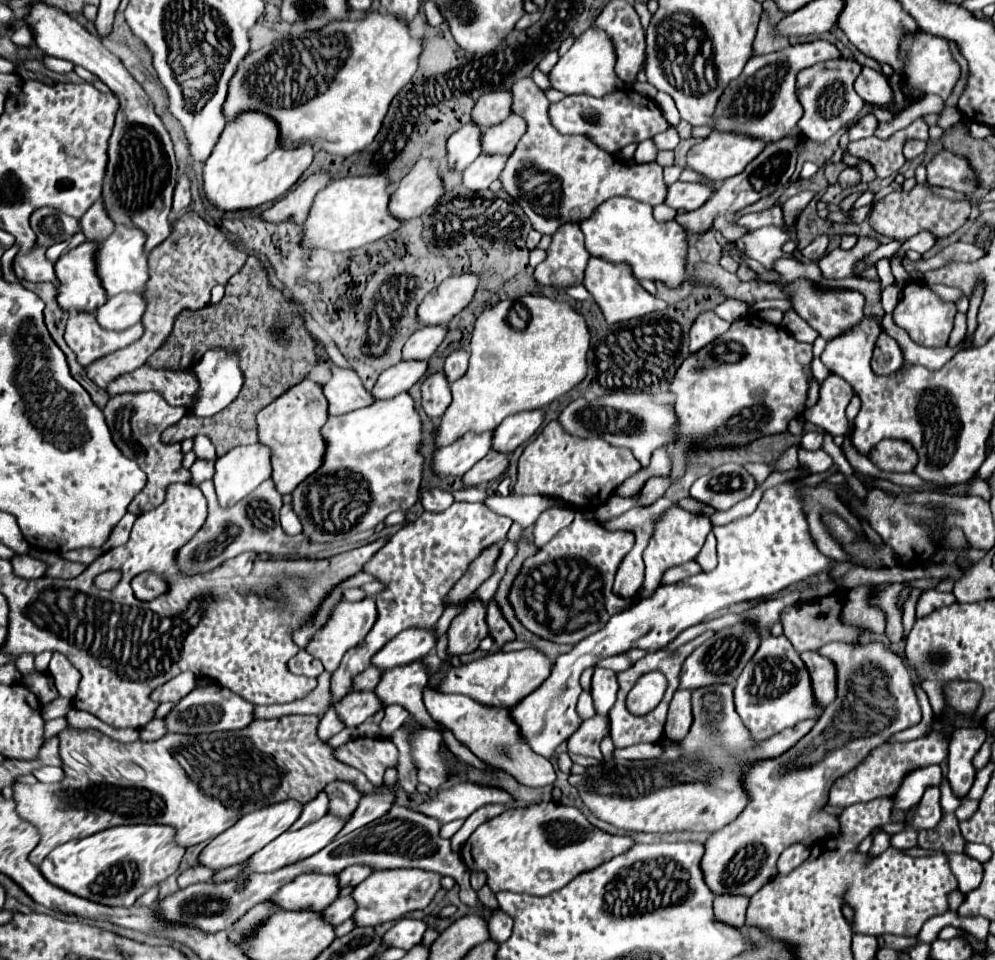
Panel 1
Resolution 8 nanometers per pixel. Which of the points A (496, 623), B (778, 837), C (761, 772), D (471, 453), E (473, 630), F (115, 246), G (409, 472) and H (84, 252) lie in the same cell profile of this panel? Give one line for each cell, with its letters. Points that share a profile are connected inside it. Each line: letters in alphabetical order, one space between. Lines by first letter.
A
B C
D
E
F
G
H

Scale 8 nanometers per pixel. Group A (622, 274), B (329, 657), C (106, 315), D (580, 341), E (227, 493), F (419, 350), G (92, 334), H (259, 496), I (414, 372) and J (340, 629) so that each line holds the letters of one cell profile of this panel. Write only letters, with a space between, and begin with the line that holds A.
A
B J
C
D
E
F
G
H
I

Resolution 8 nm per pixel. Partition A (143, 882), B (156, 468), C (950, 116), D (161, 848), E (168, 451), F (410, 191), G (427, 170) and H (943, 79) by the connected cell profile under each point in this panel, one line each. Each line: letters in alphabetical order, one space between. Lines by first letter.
A D
B E
C
F G
H

